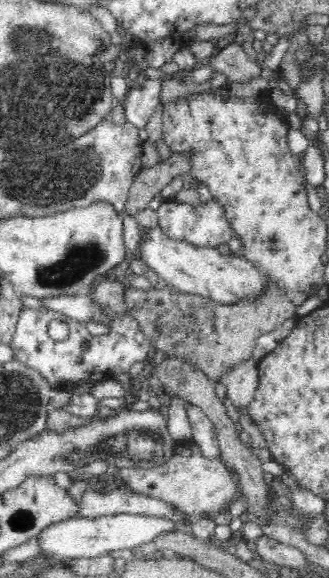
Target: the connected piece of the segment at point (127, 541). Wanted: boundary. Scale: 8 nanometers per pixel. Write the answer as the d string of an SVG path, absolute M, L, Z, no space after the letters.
M123 513L116 515L97 515L96 517L65 518L49 524L39 534L42 547L42 557L52 558L61 562L75 558L95 558L106 555L107 552L122 549L132 549L142 544L152 542L161 532L177 531L177 522L169 517L157 515L140 515Z

